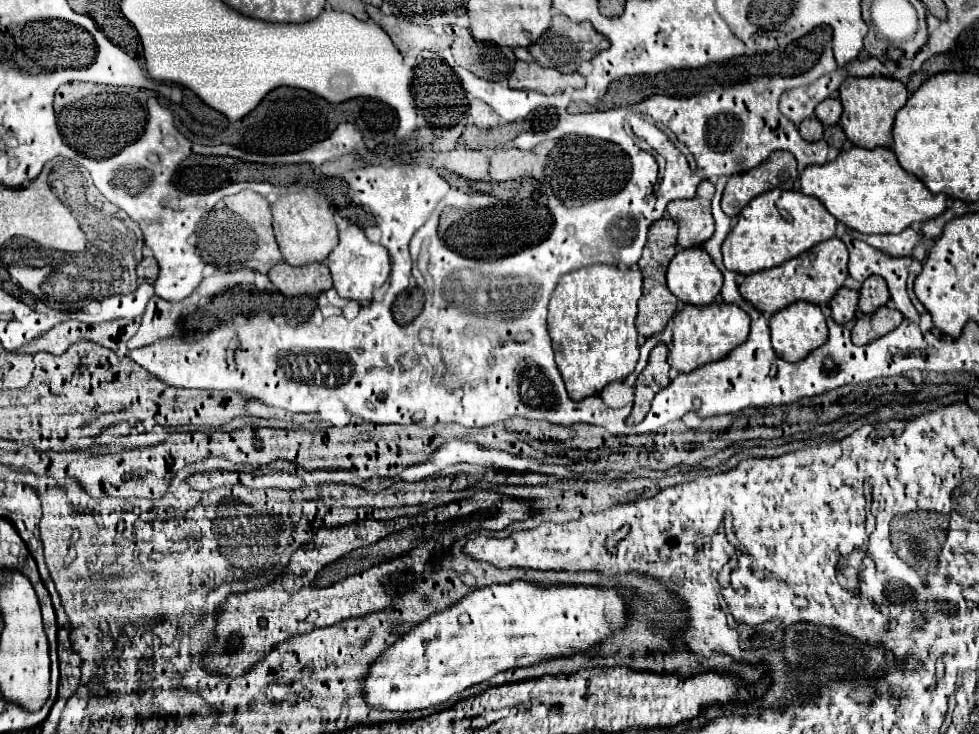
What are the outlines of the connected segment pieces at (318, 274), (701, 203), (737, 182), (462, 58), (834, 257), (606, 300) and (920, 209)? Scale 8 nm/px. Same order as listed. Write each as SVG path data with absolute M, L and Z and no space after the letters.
M286 262L276 264L268 278L284 296L318 296L332 288L332 276L326 264L308 264L308 266L288 266Z
M704 180L690 200L674 200L668 204L668 216L678 224L678 244L682 248L702 246L714 234L714 218L710 200L714 196L712 182Z
M774 152L764 166L744 174L734 174L722 196L722 210L728 216L738 216L740 210L758 194L780 188L792 190L796 182L796 158L790 152Z
M450 28L454 34L452 54L456 62L484 80L504 80L514 68L514 52L502 46L484 46L476 42L466 28Z
M830 238L822 244L816 244L808 252L784 262L782 266L744 276L744 282L740 284L740 294L758 310L774 314L792 304L794 300L804 300L810 304L828 304L846 278L848 278L848 250L838 238Z
M594 264L566 274L550 298L548 334L568 396L576 402L602 392L614 380L626 380L638 362L636 314L642 274L630 268Z
M852 146L850 150L840 152L834 162L826 162L824 166L808 166L808 170L800 174L800 184L802 194L818 198L826 206L826 210L832 212L834 218L838 218L838 222L862 234L900 234L910 224L936 218L946 210L946 196L932 194L916 176L902 170L890 148L866 150Z

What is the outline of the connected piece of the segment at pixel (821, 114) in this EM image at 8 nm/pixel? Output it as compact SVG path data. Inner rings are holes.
M826 98L824 102L820 102L820 106L816 106L814 114L816 114L816 118L818 118L824 126L838 124L838 120L840 120L840 116L842 116L842 104L840 104L840 100Z

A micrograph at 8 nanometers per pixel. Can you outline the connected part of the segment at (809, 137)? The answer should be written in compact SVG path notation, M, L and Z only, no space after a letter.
M814 116L808 118L808 120L804 120L804 122L800 124L800 136L802 136L806 142L822 140L822 132L824 132L824 128L822 128L822 124L820 124Z

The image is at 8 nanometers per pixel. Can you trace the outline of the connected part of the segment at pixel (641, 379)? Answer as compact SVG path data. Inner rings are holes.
M642 372L636 380L636 392L634 392L634 410L628 416L626 424L638 424L646 418L648 410L650 410L650 402L652 398L670 384L668 372Z

